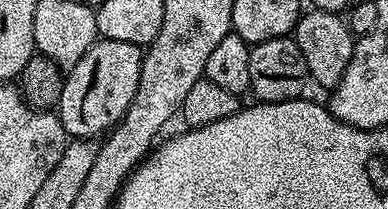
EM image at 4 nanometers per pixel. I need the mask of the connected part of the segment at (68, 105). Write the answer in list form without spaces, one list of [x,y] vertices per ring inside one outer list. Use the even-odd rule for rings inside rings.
[[[98,39],[83,59],[64,74],[63,91],[55,112],[70,138],[97,139],[121,122],[139,87],[142,56],[140,45]]]

